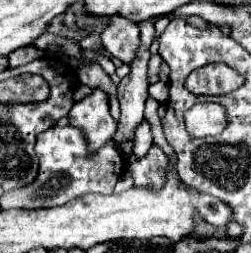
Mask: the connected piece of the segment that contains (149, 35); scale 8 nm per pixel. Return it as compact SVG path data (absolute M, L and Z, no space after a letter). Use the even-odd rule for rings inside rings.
M149 18L139 22L141 32L141 46L135 52L135 60L129 64L131 72L121 78L119 82L119 104L121 104L121 128L115 134L115 142L119 142L119 150L123 150L125 156L131 156L133 144L127 142L127 138L133 138L135 126L143 120L143 108L149 98L149 78L147 78L147 64L151 58L149 46L155 36L155 22L157 18Z

